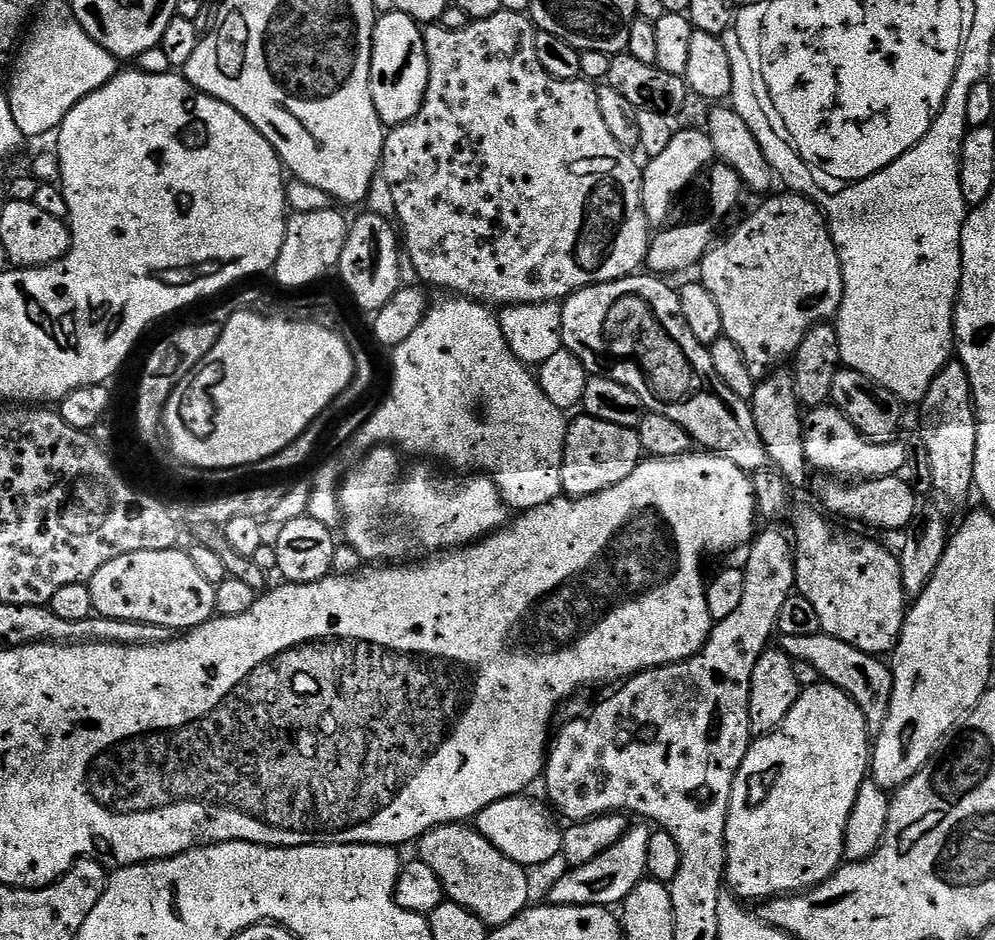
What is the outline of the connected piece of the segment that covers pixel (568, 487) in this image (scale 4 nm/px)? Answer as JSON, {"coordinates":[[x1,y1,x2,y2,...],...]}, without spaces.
{"coordinates":[[577,415,577,420,573,419,568,425,568,433,566,434,566,446,564,447,564,457,562,458,562,486,564,492,569,496,593,496,602,490,606,490,610,486,618,486,618,482,622,482,624,478,630,478,630,474,634,474,634,470,639,466,642,459,642,449,640,446,640,433,637,429,627,428,626,426,614,426,611,422,602,422,593,416]]}

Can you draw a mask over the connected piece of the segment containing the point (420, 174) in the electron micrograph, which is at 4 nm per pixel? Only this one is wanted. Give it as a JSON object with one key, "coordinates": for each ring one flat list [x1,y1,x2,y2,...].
{"coordinates":[[501,10,498,14,494,14,490,18,482,18,481,20,471,21,466,30,446,30,440,23,427,25,423,29,424,45,426,46,426,58,428,59,428,85,426,86,426,94,422,106,418,110,418,114,414,118,410,118,410,122,400,124,397,128,391,129,384,138,384,159,382,161,382,174,386,178,386,182,390,182,390,191,394,194,394,206,396,207,395,219,400,220,399,227,402,229,402,244,406,249,406,254,412,263,413,273,418,277,421,276,428,284,433,284,436,288,449,288,449,293,455,294,460,298,475,300,489,306,509,306,518,304,540,304,563,302,572,295,573,292,581,292,583,288,589,288,591,284,605,284,606,282,614,282,621,280,627,276,635,276,645,267,648,259,648,246,650,243,650,225,644,207,642,206,642,182,644,181,644,173,641,165,636,165,636,160,631,151,622,146,618,146,618,142,614,142,614,134,610,134,610,129,606,126,606,121,602,118,602,110,598,106,598,91,589,81,581,78,578,80,559,80,550,74,546,74,546,70,542,70,542,62,538,62,538,50,534,50,534,38,538,29,531,19,523,12,506,12]]}

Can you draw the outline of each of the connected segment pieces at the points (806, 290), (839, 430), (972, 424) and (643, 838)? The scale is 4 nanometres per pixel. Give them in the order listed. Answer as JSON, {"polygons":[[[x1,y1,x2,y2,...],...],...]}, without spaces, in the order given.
{"polygons":[[[769,195,765,199,769,200,753,216,746,217,720,245,709,247,698,265,699,283,704,284,706,290,714,294,714,302,718,302,724,335,742,350,742,358,746,358,746,366,758,382,777,371,783,360,791,361,802,346,802,338,806,338,816,324,831,321,840,311,844,297,842,266,823,211,807,196,776,195]],[[825,406,823,408,813,408,807,413,805,422,804,422,804,445,806,446,806,458,808,459,809,465,813,469,817,468,818,471,824,472,820,474,827,474,832,478,843,478,848,482,856,482,859,480,877,480,883,476,900,476,900,471,902,466,906,466,906,454,908,453,908,444,902,442,893,442,891,444,876,444,874,441,868,439,868,437,863,436,862,433,856,431,854,425,846,419,846,417,841,414,841,412,835,408,835,406]],[[949,362,930,382,930,390,926,390,926,398,918,405,920,411,919,443,926,446,926,454,930,454,930,474,932,487,938,493,949,496,952,500,964,500,968,491,973,491,974,458,978,446,978,430,976,429,976,402,972,398,970,378,964,365]],[[629,827,628,832,606,854,598,854,594,862,586,866,568,868,565,876,560,876,548,888,547,903,558,906,616,906,623,905,624,899,645,879,647,850,650,849,652,832,649,829]]]}

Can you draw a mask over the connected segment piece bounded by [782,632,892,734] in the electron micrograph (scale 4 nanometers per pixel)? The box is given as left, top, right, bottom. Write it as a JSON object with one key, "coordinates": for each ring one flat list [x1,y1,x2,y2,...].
{"coordinates":[[823,632,810,638,783,637,782,651,796,664,814,666,814,670,818,670,827,683,842,689,862,710,869,733,882,730,892,701,892,670,881,657,871,656,869,652,858,650,833,636,825,636]]}

